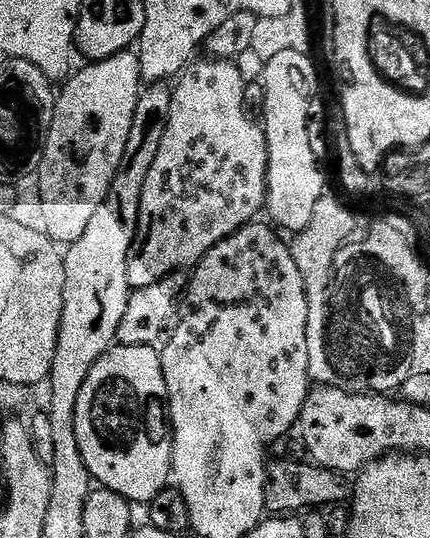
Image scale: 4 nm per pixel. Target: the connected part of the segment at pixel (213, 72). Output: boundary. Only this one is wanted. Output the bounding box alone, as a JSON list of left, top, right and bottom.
[128,56,268,291]

